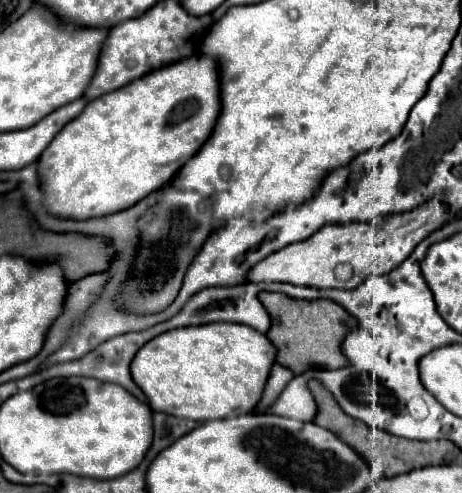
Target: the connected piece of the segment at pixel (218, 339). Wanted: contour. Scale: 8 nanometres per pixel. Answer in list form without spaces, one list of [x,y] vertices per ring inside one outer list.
[[[243,324],[187,326],[149,340],[131,362],[131,376],[155,412],[197,422],[249,414],[261,400],[277,358],[271,340]]]

